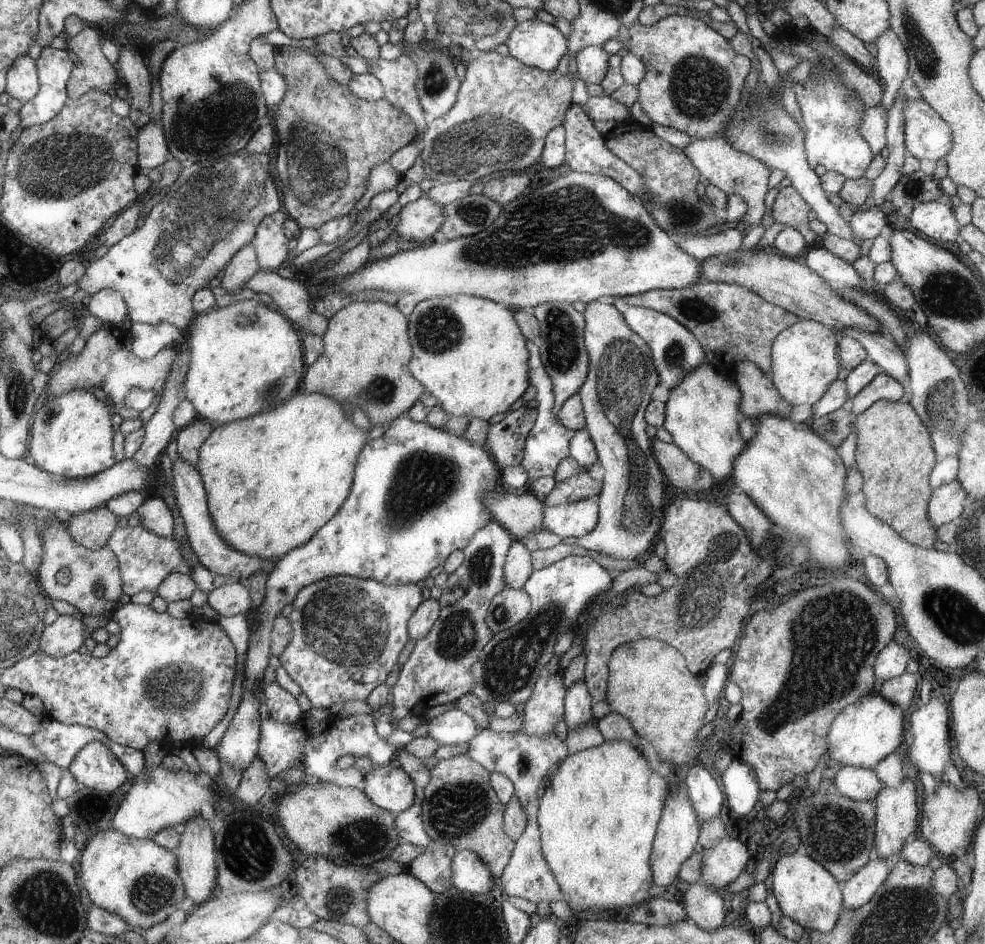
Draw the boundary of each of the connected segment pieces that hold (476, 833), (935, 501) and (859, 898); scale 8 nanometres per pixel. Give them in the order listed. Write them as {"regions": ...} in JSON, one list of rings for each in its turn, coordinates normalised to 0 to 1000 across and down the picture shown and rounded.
{"regions":[[[[474,799],[446,805],[436,818],[438,828],[431,835],[431,847],[427,850],[427,869],[434,886],[444,892],[454,892],[466,903],[482,903],[496,917],[498,928],[507,930],[519,909],[523,892],[511,881],[513,854],[498,833],[498,818]]],[[[970,506],[963,513],[957,513],[953,517],[947,519],[945,530],[941,534],[941,551],[945,553],[945,557],[951,561],[955,555],[963,555],[963,553],[972,553],[974,547],[980,542],[982,536],[982,525],[974,513],[974,508]]],[[[884,909],[872,924],[868,924],[858,936],[854,936],[856,947],[856,964],[866,966],[878,960],[890,941],[901,932],[905,924],[905,913]]]]}

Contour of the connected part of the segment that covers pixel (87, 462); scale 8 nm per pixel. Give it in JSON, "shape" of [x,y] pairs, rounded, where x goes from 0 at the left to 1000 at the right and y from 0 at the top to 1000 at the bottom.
{"shape":[[[76,411],[44,426],[44,432],[31,441],[27,487],[44,500],[66,506],[92,506],[115,496],[111,434],[92,413]]]}

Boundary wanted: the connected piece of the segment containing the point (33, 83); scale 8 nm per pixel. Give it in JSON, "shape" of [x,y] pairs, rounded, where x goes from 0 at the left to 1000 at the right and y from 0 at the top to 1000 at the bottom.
{"shape":[[[27,59],[17,61],[7,76],[7,95],[11,104],[17,104],[21,110],[29,108],[40,97],[40,76],[36,64]]]}

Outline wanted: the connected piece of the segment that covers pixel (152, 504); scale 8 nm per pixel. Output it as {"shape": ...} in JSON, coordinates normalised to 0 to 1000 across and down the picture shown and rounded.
{"shape":[[[155,523],[147,525],[137,544],[141,547],[141,557],[145,557],[147,561],[163,570],[176,570],[176,547],[174,540],[163,532],[163,528],[157,528]]]}

